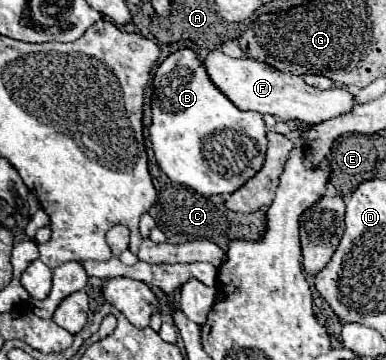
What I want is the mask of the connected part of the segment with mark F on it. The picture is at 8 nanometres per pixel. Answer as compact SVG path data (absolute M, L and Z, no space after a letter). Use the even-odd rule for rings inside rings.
M214 49L204 59L206 71L212 79L212 83L238 107L244 111L258 111L258 113L270 113L282 121L296 119L302 123L320 123L326 119L332 119L340 113L346 113L354 105L354 95L344 87L332 87L328 91L320 91L316 87L310 87L304 83L302 77L292 73L282 73L266 63L240 57L230 59L222 51Z

